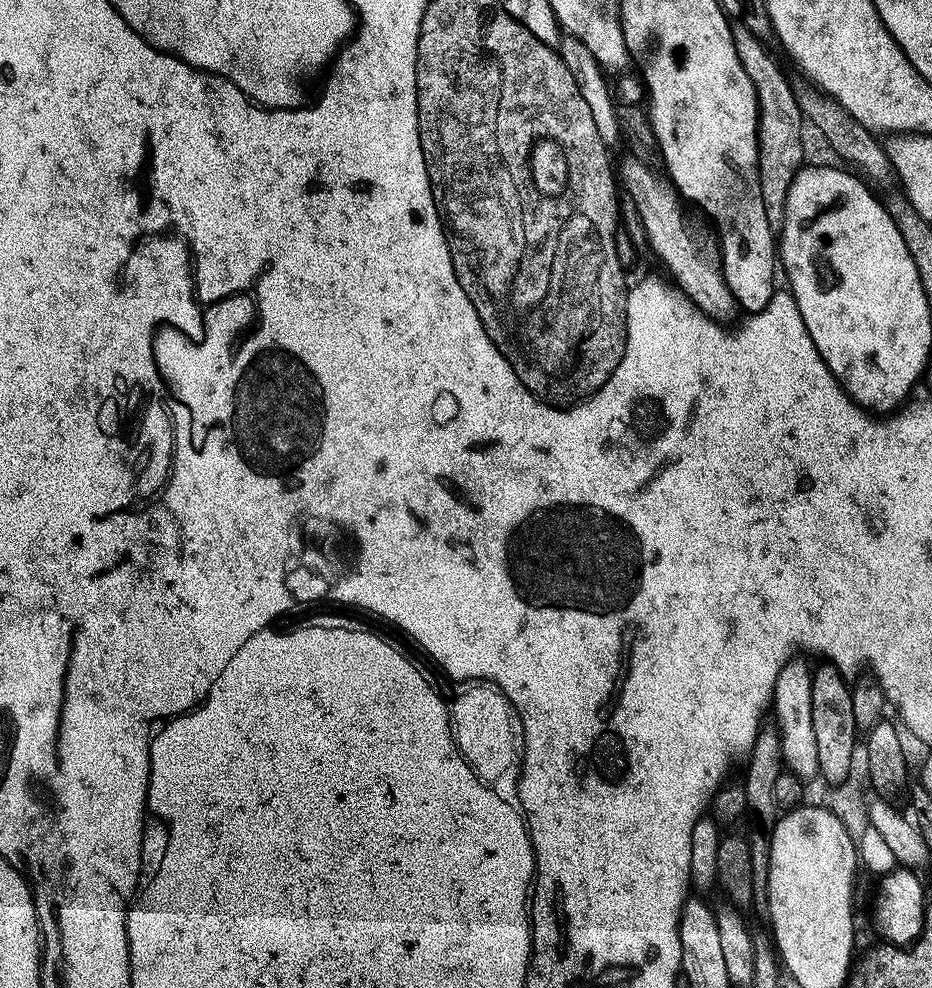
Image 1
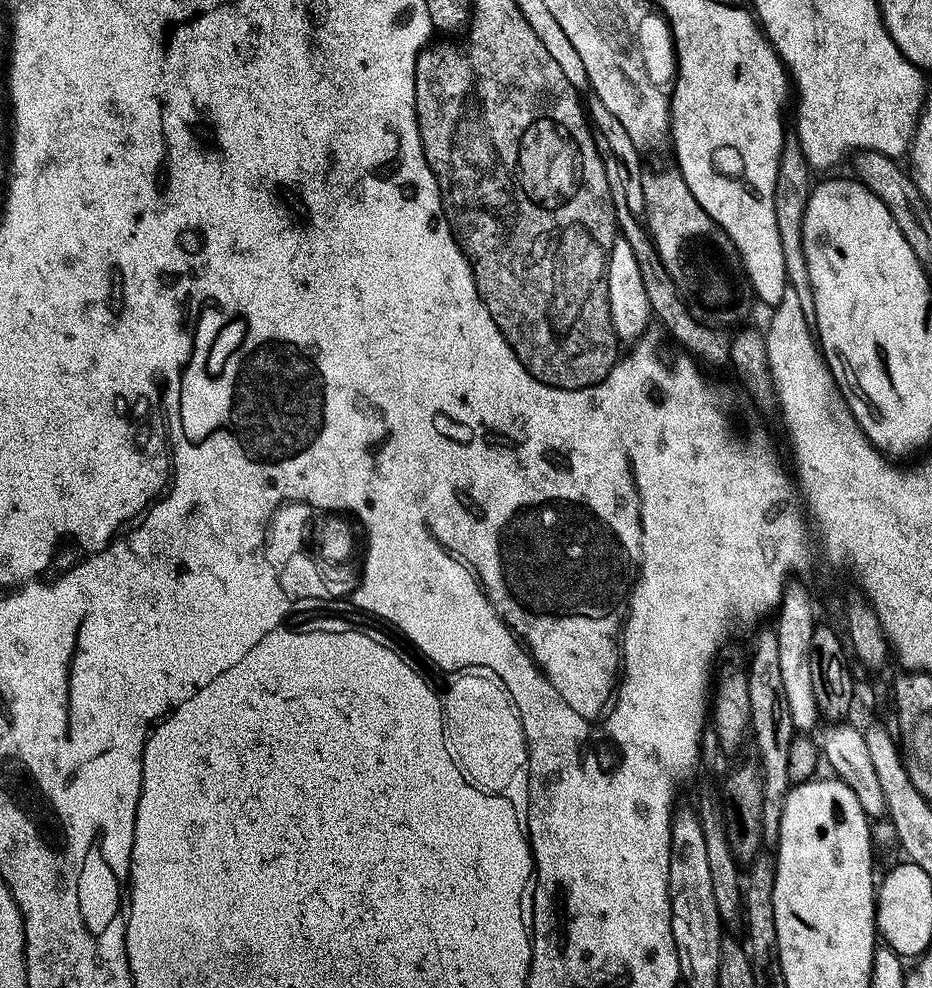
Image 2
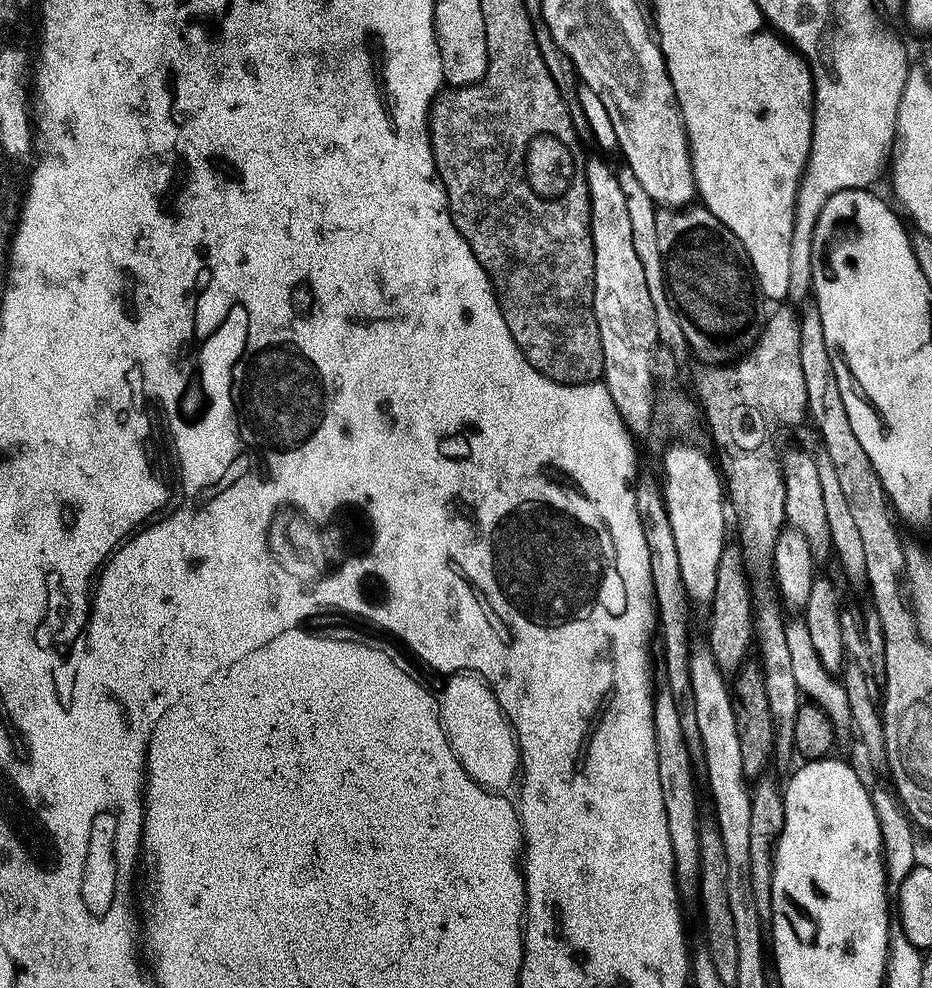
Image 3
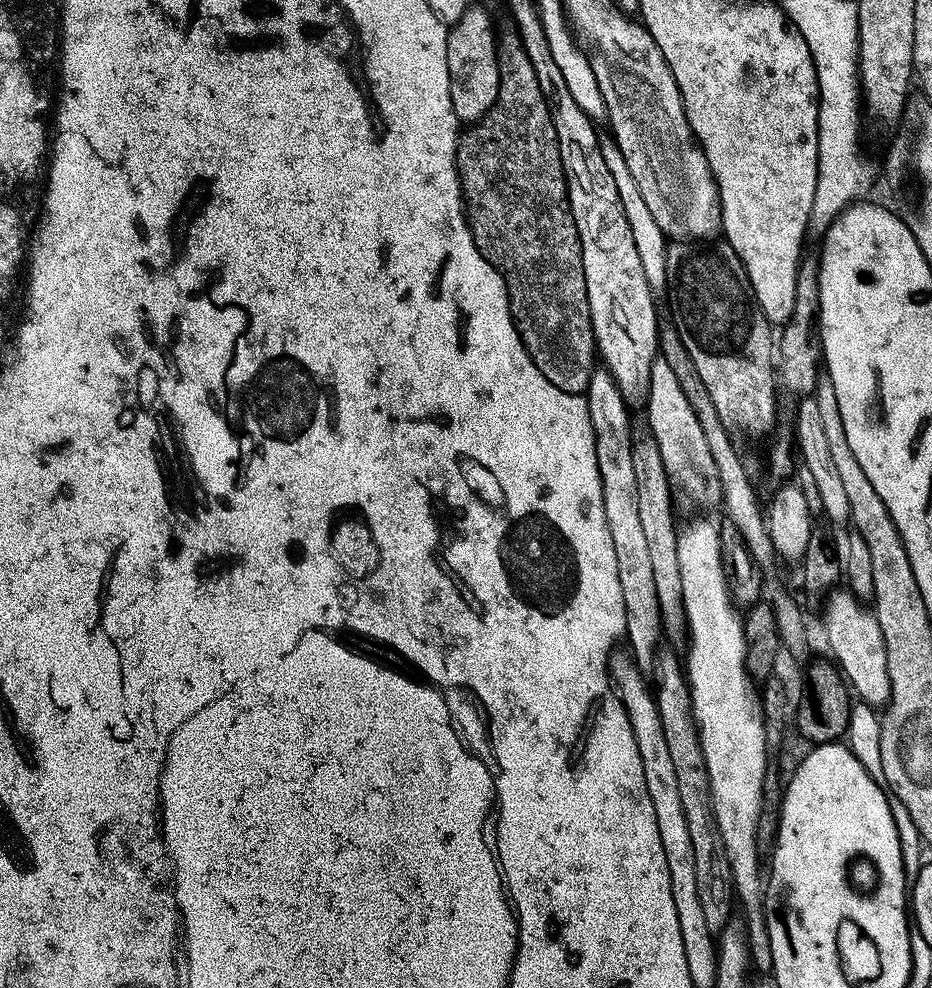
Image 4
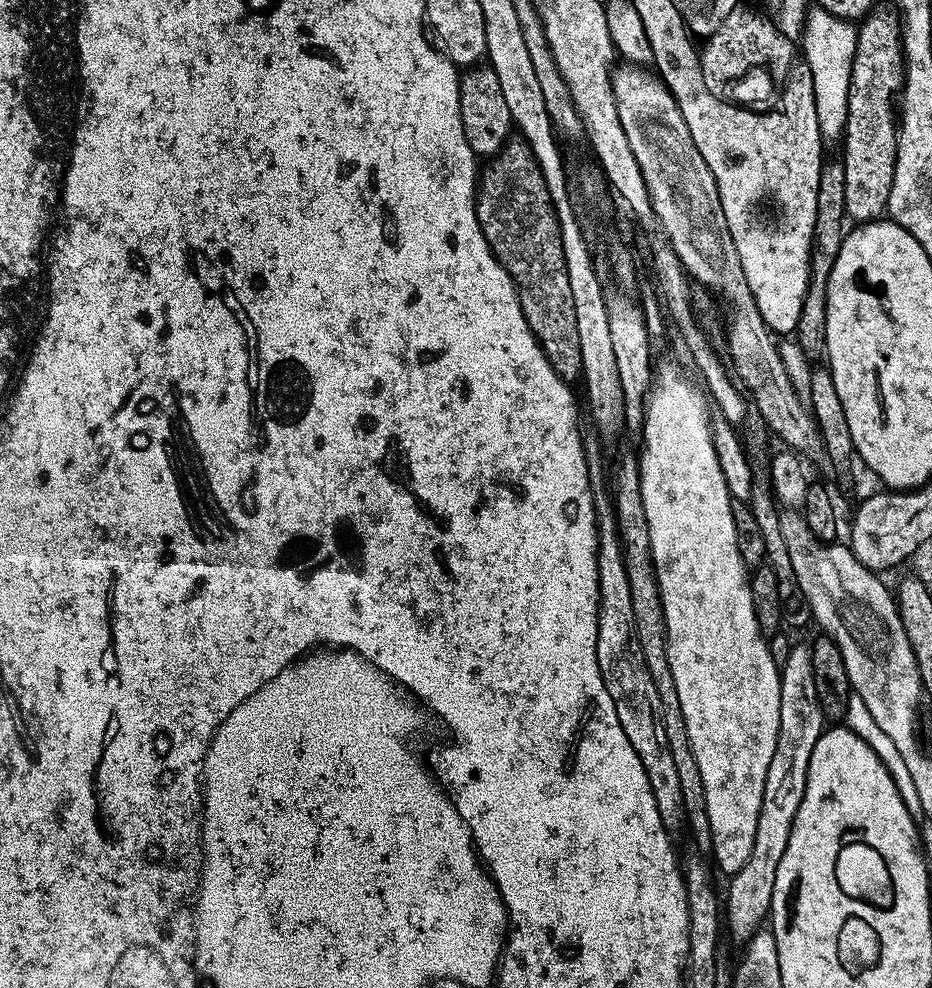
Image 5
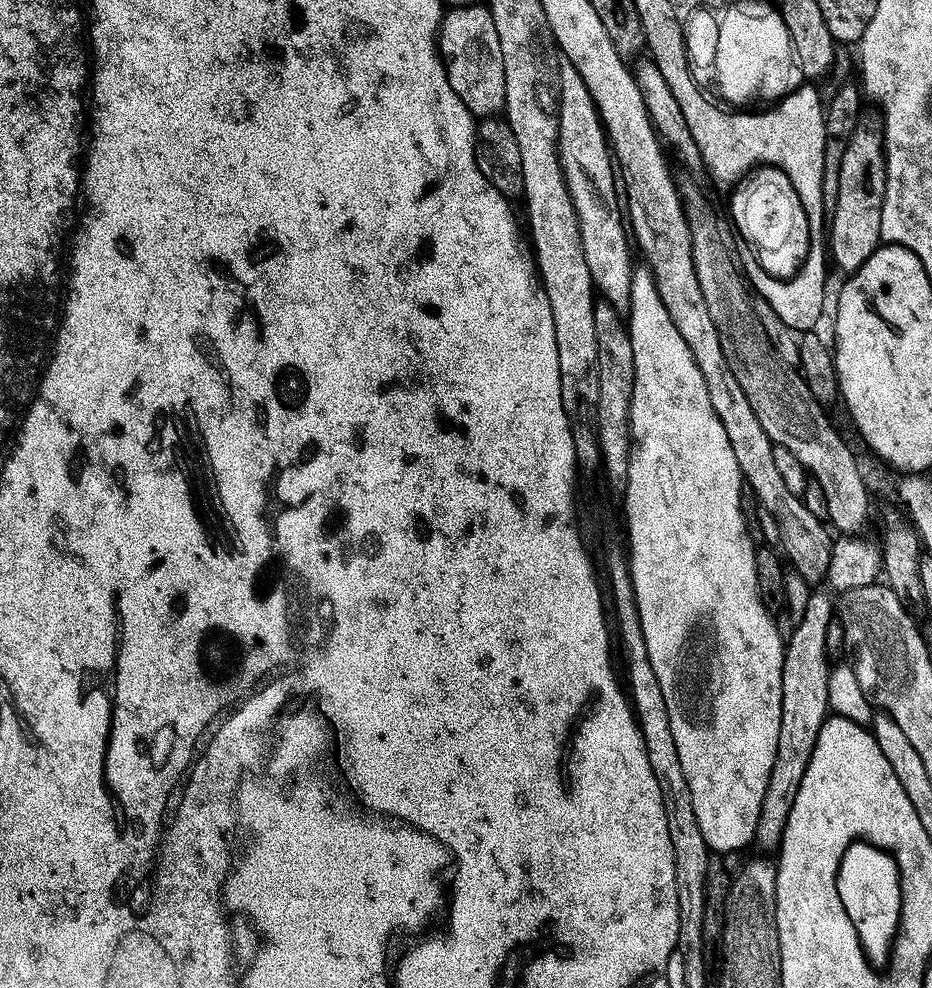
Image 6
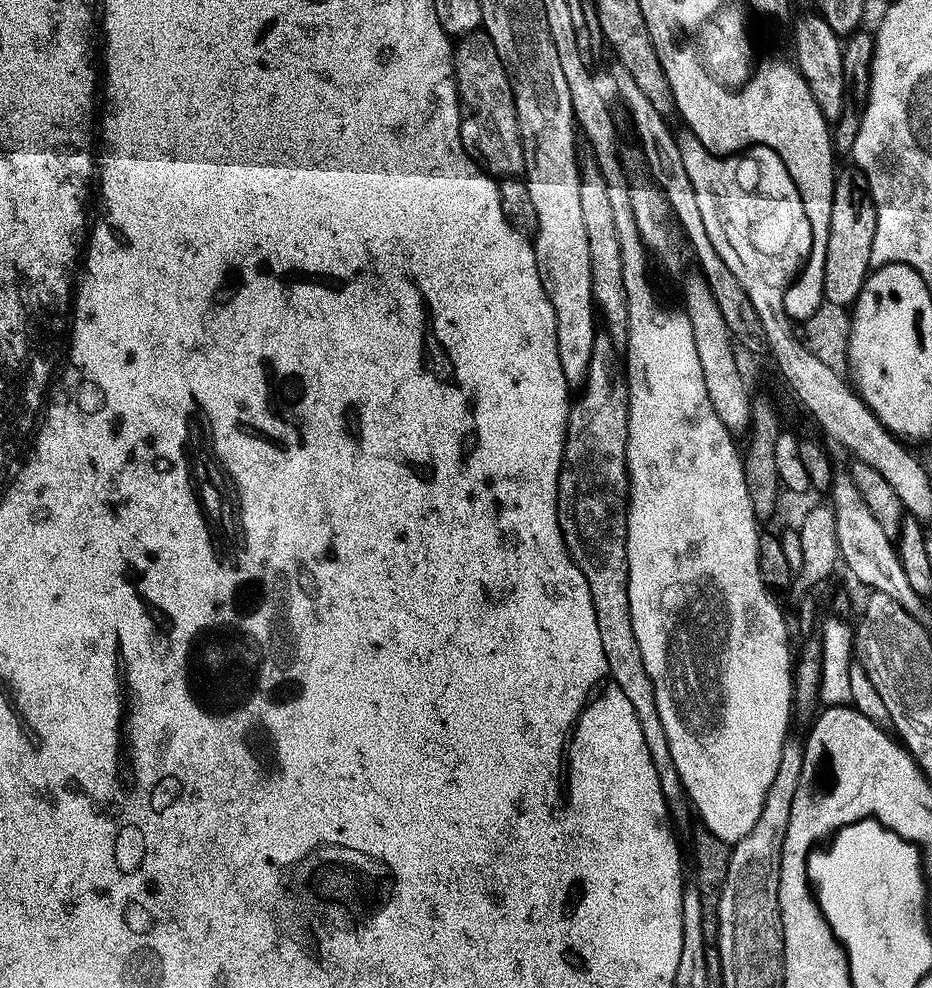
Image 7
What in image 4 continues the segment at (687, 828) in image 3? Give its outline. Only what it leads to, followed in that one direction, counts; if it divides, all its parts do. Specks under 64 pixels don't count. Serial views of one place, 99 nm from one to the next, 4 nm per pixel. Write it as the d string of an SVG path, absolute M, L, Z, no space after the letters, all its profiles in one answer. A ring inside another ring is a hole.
M597 367L595 374L590 378L590 386L586 393L592 429L596 432L596 453L598 454L598 470L602 478L602 496L606 510L606 524L610 526L610 538L614 538L614 554L618 557L618 582L622 582L622 600L626 610L626 644L630 654L641 672L648 674L656 666L656 650L661 647L660 620L662 621L662 606L655 593L654 569L650 562L649 547L645 533L642 530L641 516L638 514L638 478L635 476L634 459L631 454L634 441L632 424L628 421L629 405L623 398L615 380L607 368Z

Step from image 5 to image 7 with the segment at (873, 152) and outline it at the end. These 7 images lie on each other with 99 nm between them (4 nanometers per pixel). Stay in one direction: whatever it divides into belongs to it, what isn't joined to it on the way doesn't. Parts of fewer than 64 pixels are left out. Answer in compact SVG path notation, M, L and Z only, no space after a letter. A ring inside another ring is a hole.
M855 166L841 167L836 174L834 202L830 206L830 234L826 242L826 262L822 274L824 299L847 309L855 305L872 268L870 250L874 250L876 207L866 182L866 174Z

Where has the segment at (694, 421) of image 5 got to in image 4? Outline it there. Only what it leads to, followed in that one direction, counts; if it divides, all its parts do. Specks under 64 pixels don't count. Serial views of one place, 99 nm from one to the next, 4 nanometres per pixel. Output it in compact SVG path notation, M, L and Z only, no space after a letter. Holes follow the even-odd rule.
M696 520L693 524L686 525L677 538L677 554L682 576L682 616L683 619L688 619L688 636L692 639L692 645L688 648L688 660L686 656L686 675L688 688L692 691L692 713L696 719L696 729L700 732L700 746L710 778L712 813L722 834L722 846L726 846L726 858L730 862L735 895L739 903L740 900L744 903L744 914L748 918L748 955L755 967L757 964L758 967L768 970L772 966L772 955L770 934L764 917L766 880L763 875L760 877L759 859L762 853L756 848L756 827L762 813L760 806L766 802L764 775L770 759L766 750L762 696L744 665L744 622L741 613L736 613L738 608L729 591L729 573L726 571L726 561L721 552L719 527L708 520Z

